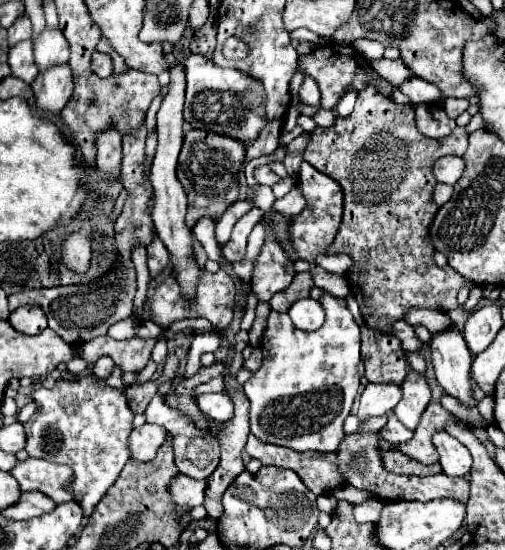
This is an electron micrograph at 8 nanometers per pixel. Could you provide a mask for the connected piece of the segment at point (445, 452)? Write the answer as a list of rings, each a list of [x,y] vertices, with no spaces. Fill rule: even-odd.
[[[440,431],[434,435],[434,445],[440,453],[440,465],[446,475],[464,477],[470,471],[472,455],[458,439],[450,437],[446,431]]]

